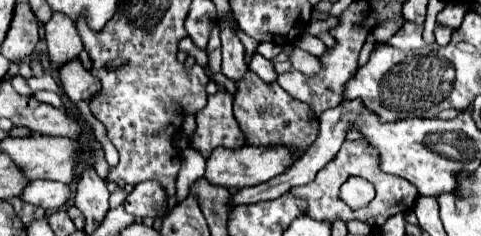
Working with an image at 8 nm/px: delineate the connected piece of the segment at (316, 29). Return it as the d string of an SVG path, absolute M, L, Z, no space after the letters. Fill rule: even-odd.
M330 16L330 18L326 18L326 20L312 20L312 22L308 24L308 34L320 36L320 34L324 34L324 32L330 32L332 26L338 24L338 20L340 20L340 16Z

